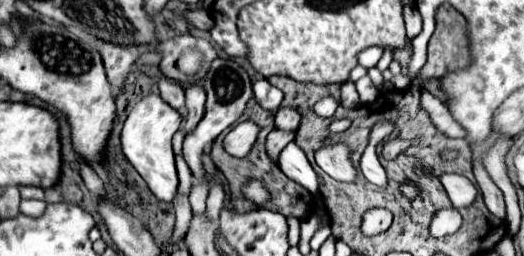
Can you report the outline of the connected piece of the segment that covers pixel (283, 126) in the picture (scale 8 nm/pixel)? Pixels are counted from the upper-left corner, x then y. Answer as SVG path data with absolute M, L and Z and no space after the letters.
M280 106L274 116L276 116L276 128L280 130L296 130L300 126L300 114L296 108Z

